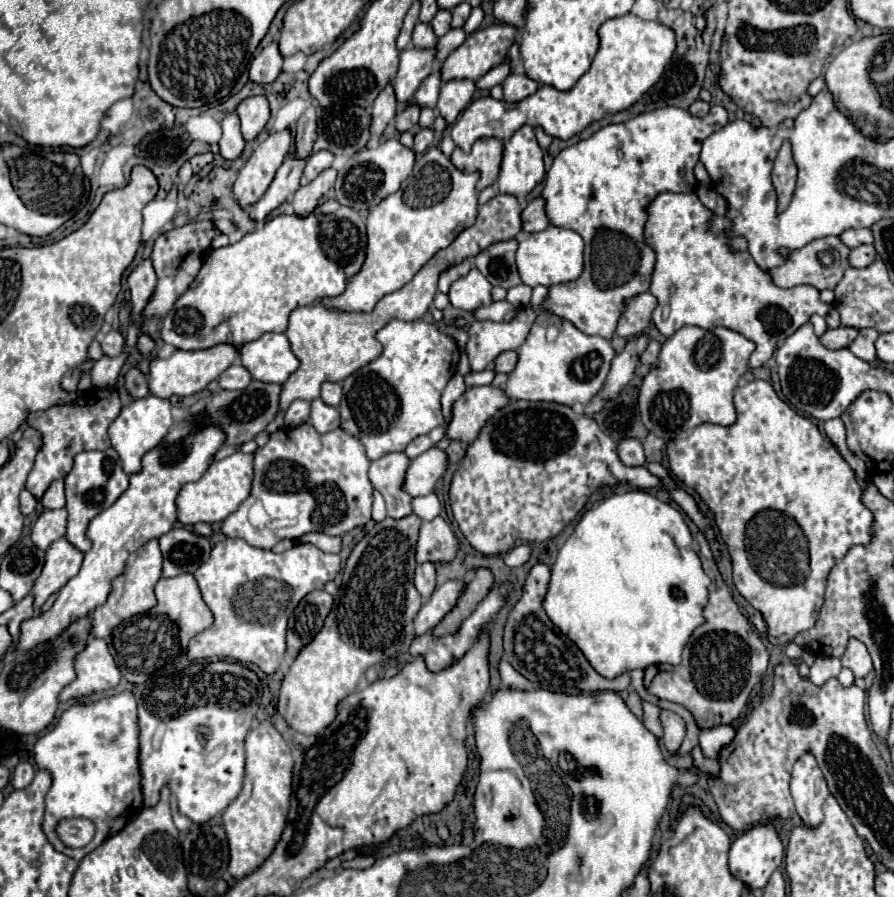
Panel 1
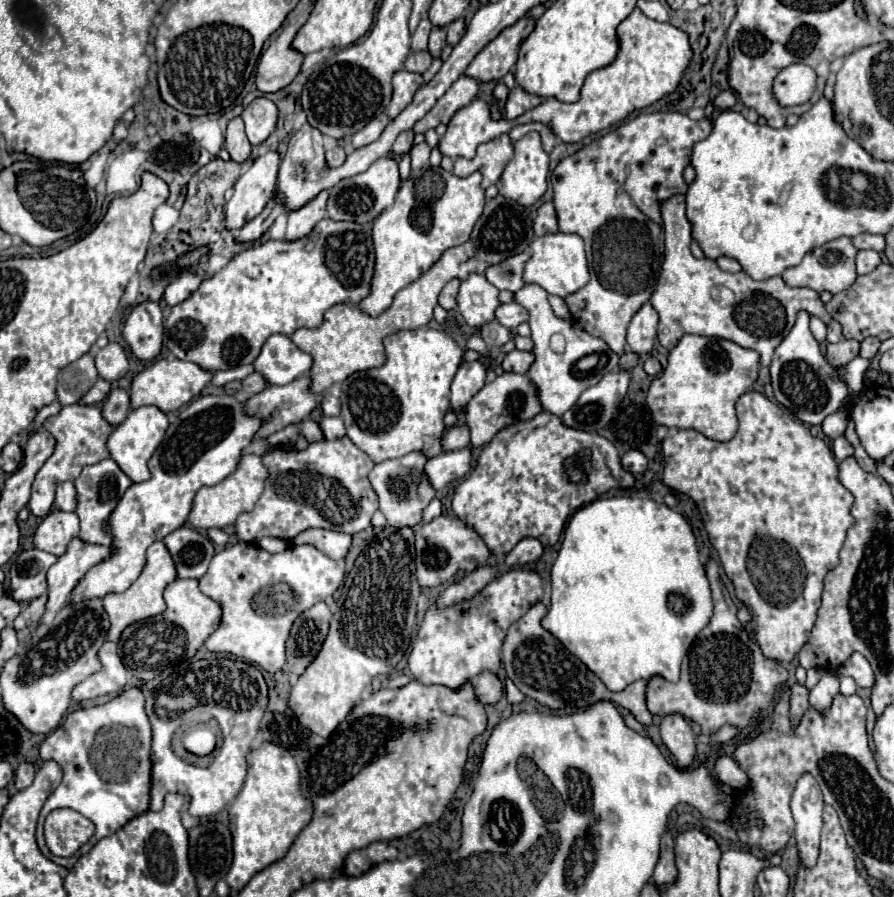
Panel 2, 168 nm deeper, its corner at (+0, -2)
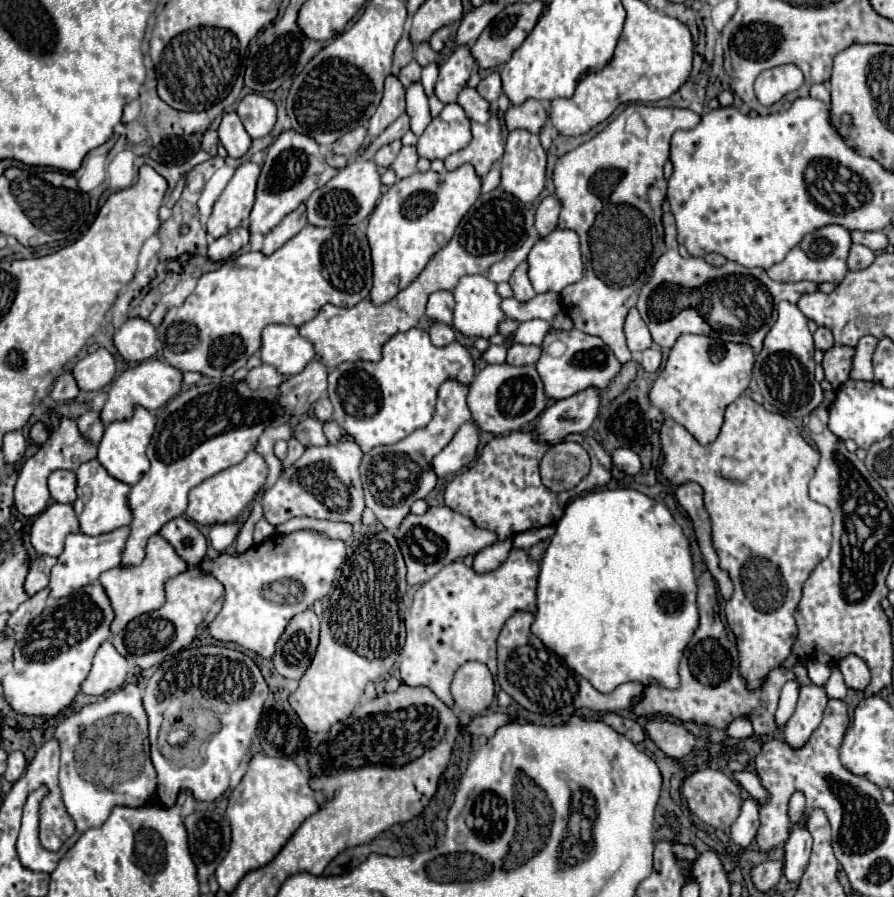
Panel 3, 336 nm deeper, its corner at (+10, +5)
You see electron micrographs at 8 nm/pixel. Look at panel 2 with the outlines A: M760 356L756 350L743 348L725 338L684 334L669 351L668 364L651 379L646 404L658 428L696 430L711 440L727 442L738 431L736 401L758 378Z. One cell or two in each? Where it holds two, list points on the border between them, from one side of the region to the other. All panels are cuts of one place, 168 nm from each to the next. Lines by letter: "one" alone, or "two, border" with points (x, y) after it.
A: one

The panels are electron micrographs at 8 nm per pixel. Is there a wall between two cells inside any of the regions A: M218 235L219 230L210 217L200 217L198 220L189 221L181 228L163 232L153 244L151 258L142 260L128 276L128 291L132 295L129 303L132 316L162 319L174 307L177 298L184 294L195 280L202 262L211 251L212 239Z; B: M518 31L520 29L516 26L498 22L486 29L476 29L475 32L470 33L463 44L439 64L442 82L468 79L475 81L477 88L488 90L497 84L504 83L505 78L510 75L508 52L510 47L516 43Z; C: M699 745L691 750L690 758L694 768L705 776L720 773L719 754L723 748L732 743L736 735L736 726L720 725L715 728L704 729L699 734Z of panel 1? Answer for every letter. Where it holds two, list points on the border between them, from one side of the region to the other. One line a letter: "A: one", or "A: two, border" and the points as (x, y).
A: two, border (150, 258), (157, 282), (153, 294), (143, 310), (143, 317)
B: two, border (506, 60), (493, 66), (475, 81)
C: two, border (699, 745), (701, 753), (707, 758), (718, 759)

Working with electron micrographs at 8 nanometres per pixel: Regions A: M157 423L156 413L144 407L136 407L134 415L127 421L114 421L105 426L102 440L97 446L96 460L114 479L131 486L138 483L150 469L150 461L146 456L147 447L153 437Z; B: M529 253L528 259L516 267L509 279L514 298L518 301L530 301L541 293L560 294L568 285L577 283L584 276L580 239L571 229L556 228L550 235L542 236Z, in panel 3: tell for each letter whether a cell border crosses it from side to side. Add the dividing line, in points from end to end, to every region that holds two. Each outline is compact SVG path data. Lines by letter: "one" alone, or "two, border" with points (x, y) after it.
A: one
B: two, border (527, 260), (527, 275), (536, 293)

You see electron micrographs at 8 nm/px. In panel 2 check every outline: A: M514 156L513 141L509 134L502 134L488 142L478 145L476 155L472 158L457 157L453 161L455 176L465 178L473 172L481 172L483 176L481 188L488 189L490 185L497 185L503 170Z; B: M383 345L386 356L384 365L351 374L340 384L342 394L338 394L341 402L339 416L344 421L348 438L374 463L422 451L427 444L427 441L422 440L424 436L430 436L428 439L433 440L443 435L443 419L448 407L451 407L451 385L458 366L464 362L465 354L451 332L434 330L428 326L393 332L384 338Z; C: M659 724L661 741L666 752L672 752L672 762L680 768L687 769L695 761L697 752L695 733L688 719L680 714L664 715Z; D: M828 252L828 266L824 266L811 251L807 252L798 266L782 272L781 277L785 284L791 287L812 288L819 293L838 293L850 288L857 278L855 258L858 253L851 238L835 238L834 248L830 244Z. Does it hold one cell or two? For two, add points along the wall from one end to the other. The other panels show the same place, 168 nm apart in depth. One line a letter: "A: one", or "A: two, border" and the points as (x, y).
A: one
B: one
C: one
D: one

